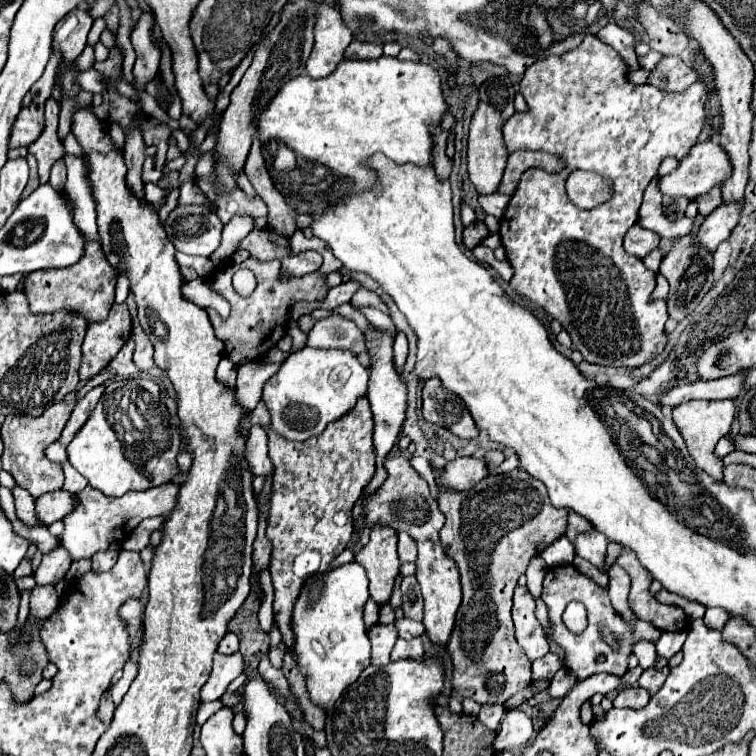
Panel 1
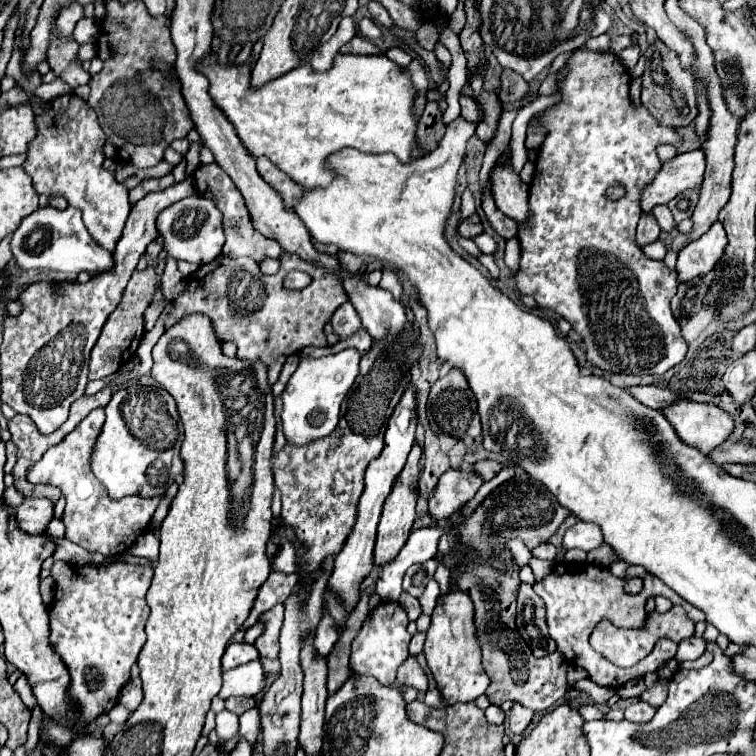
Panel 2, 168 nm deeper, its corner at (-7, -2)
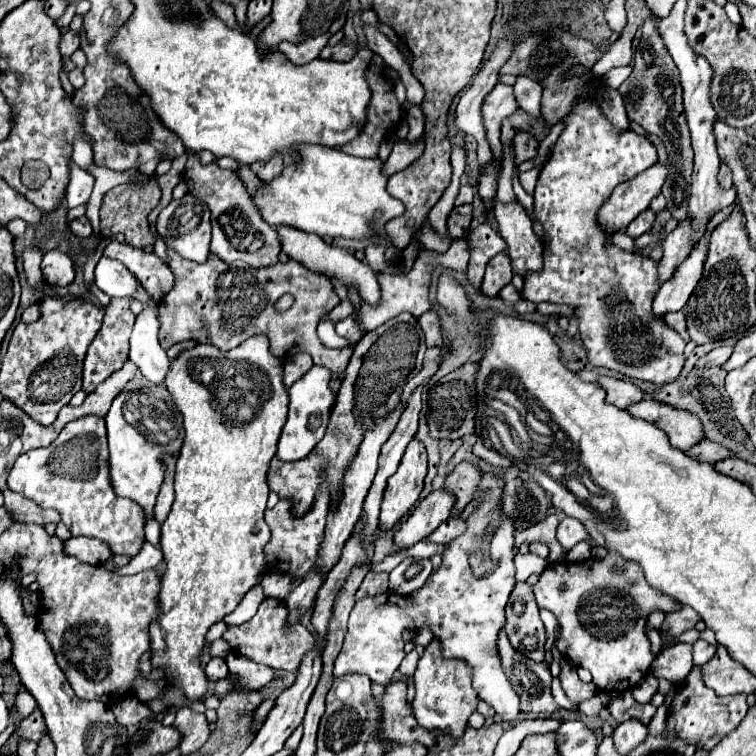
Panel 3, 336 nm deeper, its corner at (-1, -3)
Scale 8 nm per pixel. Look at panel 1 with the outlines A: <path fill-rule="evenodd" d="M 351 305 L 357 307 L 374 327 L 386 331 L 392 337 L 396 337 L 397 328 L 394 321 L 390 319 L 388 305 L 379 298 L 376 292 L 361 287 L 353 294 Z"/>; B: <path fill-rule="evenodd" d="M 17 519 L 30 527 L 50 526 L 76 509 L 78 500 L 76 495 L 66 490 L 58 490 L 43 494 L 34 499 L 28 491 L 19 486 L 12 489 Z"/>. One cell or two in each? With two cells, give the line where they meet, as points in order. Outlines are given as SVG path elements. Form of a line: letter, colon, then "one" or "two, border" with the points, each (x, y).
A: two, border (359, 309), (362, 306), (371, 306), (388, 314)
B: two, border (35, 499), (34, 513), (42, 524)

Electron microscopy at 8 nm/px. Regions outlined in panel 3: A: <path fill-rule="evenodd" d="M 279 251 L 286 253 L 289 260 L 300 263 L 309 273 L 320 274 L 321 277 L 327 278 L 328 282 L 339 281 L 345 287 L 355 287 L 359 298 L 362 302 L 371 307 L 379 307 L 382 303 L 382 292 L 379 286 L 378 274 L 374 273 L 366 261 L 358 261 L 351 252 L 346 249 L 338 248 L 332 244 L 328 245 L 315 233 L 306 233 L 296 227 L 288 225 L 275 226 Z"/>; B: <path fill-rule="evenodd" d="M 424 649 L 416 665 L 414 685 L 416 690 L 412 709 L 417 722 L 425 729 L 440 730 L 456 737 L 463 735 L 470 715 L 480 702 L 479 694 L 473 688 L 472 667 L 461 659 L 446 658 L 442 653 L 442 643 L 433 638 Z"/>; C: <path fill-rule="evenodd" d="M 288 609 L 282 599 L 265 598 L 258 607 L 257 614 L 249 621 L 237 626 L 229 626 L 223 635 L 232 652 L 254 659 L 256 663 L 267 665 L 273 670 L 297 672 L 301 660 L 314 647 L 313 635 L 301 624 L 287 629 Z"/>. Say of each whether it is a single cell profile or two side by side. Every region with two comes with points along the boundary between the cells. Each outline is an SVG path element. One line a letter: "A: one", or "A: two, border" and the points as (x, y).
A: one
B: one
C: one

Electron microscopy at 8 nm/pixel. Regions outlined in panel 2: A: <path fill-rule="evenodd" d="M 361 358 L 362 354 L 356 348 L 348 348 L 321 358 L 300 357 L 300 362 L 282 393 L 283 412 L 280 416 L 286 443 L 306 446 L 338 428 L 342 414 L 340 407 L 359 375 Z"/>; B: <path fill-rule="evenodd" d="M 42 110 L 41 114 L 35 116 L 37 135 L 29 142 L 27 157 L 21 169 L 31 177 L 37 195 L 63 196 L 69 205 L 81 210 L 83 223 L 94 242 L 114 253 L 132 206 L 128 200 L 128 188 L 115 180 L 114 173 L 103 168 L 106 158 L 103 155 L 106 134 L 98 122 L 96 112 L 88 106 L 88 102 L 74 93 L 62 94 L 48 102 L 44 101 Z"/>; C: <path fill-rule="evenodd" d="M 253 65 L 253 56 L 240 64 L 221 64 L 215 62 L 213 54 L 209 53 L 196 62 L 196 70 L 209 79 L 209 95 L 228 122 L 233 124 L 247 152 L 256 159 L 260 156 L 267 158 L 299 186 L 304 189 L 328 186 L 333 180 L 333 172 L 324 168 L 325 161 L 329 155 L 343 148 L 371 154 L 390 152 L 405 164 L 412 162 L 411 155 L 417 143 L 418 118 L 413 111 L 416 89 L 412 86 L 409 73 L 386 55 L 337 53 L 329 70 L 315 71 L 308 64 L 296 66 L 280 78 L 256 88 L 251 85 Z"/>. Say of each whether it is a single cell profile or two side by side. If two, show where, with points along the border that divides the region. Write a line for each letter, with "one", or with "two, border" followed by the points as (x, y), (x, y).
A: one
B: one
C: one

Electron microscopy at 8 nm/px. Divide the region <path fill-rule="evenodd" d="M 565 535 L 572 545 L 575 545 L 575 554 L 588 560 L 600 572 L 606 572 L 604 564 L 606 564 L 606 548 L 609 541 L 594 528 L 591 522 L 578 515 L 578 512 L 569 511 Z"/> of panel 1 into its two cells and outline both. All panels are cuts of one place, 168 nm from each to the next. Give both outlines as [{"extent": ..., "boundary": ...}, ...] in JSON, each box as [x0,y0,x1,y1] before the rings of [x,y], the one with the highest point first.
[{"extent":[566,511,595,545],"boundary":[[[569,511],[568,513],[568,527],[566,527],[566,537],[572,545],[575,545],[577,536],[588,531],[595,530],[591,522],[586,521],[584,517],[578,515],[576,511]]]},{"extent":[575,529,609,572],"boundary":[[[596,529],[577,536],[575,541],[575,554],[588,560],[600,572],[606,572],[606,552],[609,541]]]}]

